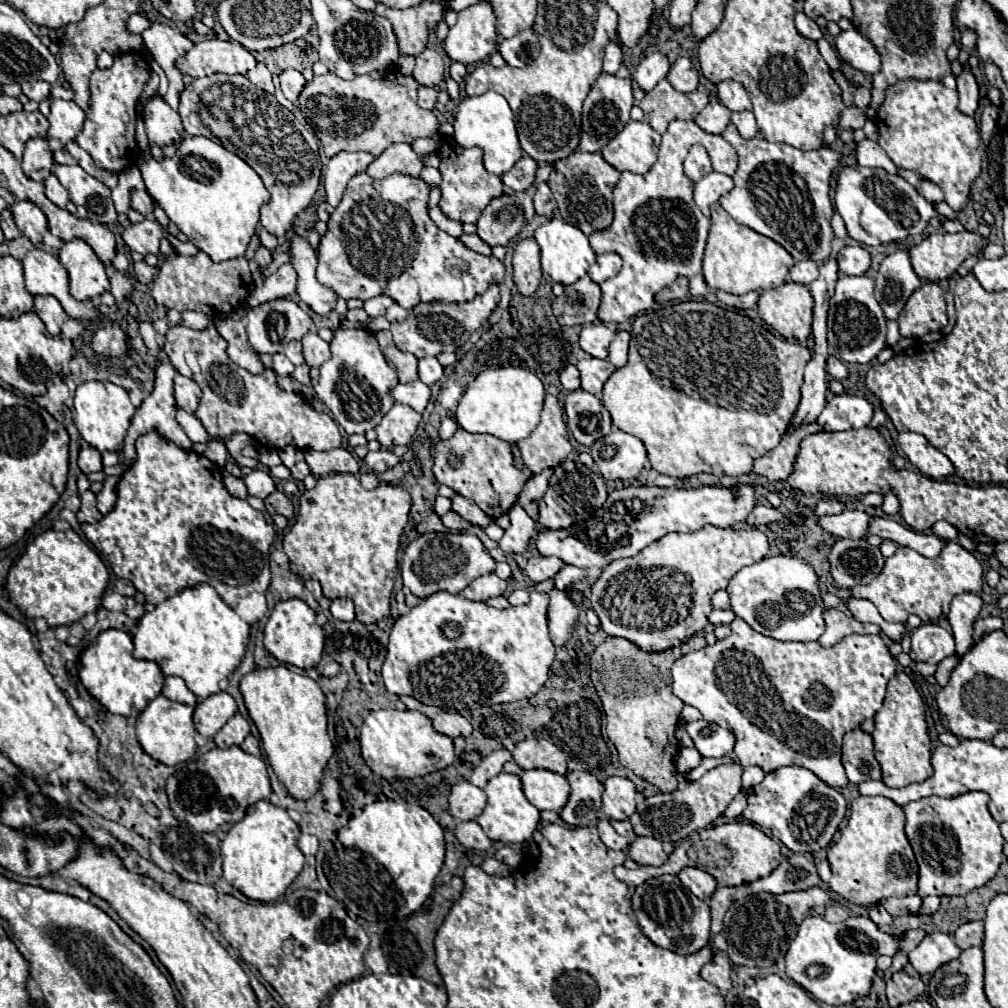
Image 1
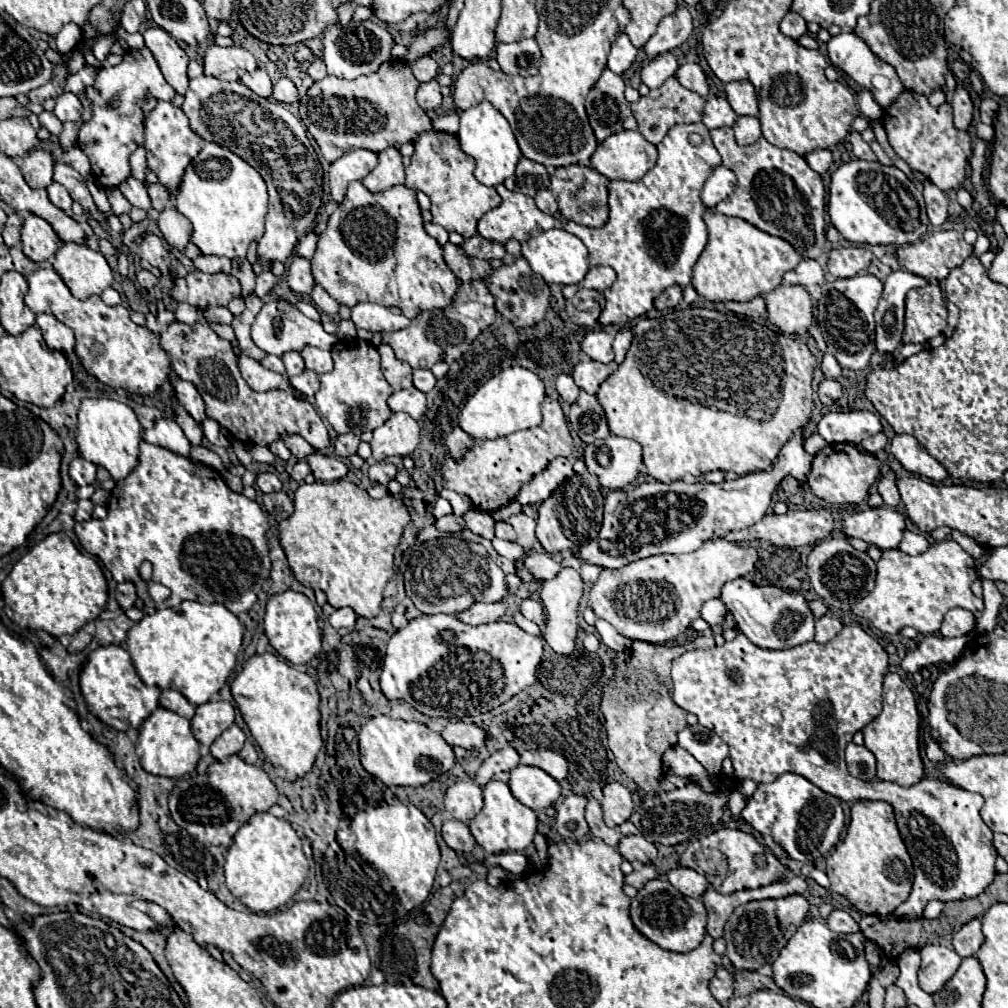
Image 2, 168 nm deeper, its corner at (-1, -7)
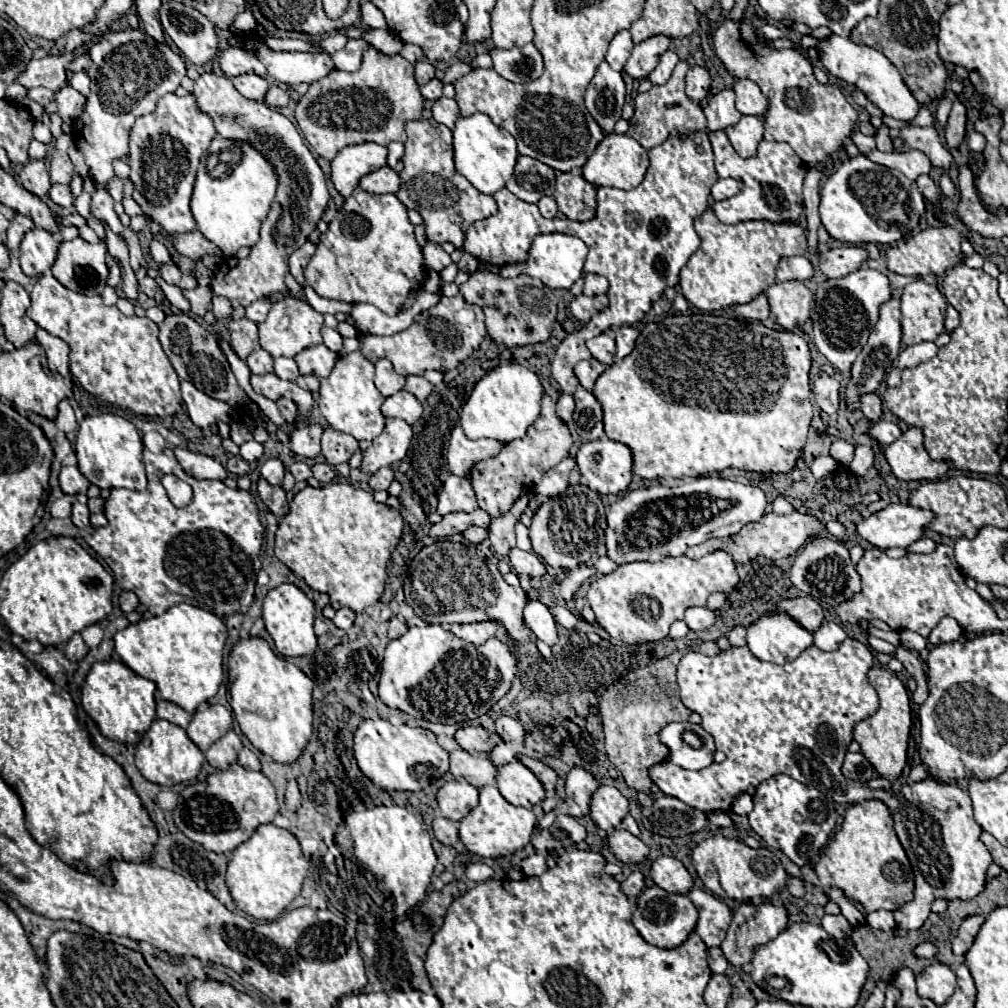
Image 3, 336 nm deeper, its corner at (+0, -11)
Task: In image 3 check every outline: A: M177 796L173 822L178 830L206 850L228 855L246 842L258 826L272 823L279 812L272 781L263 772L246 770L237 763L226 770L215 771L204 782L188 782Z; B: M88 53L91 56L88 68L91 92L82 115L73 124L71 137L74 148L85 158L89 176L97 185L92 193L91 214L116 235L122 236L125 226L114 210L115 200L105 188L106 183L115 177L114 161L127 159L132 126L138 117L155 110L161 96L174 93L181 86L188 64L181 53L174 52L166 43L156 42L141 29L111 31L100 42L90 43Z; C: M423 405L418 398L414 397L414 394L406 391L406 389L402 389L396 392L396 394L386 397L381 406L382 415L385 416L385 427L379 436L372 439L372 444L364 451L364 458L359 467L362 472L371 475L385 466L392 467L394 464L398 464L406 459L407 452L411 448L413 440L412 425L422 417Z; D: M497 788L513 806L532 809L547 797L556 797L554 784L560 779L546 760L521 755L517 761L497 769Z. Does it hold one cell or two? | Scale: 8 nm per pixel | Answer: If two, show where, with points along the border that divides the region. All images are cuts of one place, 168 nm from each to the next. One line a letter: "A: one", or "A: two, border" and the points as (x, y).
A: one
B: one
C: two, border (385, 419), (388, 416), (400, 417), (411, 425)
D: two, border (517, 760), (523, 763), (536, 776), (545, 789), (547, 796)

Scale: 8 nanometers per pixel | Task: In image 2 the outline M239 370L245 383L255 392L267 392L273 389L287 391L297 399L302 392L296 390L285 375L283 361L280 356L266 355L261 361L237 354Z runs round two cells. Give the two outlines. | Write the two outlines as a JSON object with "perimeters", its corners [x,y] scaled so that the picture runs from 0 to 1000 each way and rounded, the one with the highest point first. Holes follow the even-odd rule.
{"perimeters":[[[[235,351],[237,367],[243,380],[246,381],[253,389],[265,389],[271,386],[285,388],[295,396],[300,393],[300,389],[294,387],[288,380],[288,376],[283,371],[271,369],[262,365],[258,358],[246,353]]],[[[264,352],[260,355],[258,360],[262,363],[262,365],[271,367],[271,369],[283,371],[282,361],[278,353]]]]}

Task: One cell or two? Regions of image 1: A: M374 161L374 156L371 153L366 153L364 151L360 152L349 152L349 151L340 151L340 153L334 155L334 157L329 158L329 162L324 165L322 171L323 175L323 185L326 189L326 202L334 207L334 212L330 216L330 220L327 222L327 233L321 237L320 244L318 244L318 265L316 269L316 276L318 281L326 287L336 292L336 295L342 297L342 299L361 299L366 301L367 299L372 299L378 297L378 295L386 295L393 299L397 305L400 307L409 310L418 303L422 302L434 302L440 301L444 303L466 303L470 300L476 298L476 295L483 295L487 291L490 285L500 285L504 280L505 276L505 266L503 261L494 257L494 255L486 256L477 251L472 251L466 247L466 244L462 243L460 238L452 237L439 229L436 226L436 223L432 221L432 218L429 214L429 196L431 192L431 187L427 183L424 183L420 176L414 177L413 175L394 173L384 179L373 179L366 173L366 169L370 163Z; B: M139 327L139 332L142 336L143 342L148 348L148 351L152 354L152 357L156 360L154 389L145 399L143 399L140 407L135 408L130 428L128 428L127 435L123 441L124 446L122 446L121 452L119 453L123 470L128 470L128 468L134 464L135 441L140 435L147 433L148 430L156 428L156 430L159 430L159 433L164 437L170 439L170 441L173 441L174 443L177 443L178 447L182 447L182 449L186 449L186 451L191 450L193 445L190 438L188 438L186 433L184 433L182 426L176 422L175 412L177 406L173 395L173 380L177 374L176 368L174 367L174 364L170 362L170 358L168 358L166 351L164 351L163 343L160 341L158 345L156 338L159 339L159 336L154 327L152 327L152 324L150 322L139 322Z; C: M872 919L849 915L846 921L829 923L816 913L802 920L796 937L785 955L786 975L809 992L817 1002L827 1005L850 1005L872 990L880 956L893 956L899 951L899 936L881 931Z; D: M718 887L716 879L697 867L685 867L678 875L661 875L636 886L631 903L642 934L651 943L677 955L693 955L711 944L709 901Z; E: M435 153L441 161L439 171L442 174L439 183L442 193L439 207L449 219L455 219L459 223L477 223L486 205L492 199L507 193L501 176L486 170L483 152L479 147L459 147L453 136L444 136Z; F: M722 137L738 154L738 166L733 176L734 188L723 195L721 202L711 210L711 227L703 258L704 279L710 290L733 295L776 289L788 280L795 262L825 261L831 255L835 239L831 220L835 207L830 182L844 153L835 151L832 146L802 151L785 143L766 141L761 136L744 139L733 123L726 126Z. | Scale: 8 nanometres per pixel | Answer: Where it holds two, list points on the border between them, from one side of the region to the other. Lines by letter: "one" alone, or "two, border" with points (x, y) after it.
A: two, border (364, 172), (358, 172), (347, 183), (341, 199), (335, 208)
B: one
C: one
D: two, border (677, 875), (687, 888), (707, 903)
E: one
F: two, border (720, 203), (735, 220), (777, 242), (795, 261)

